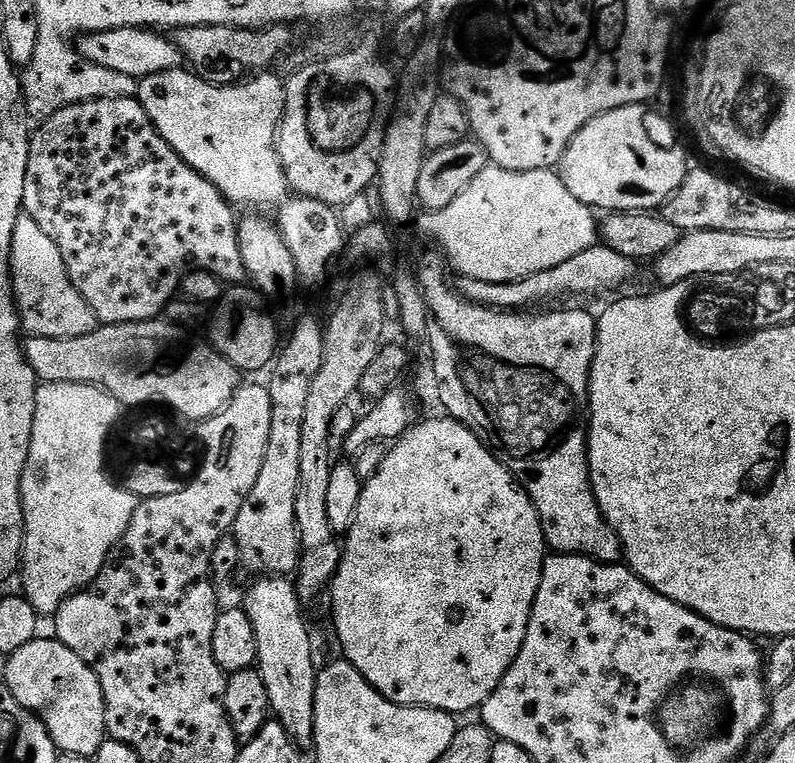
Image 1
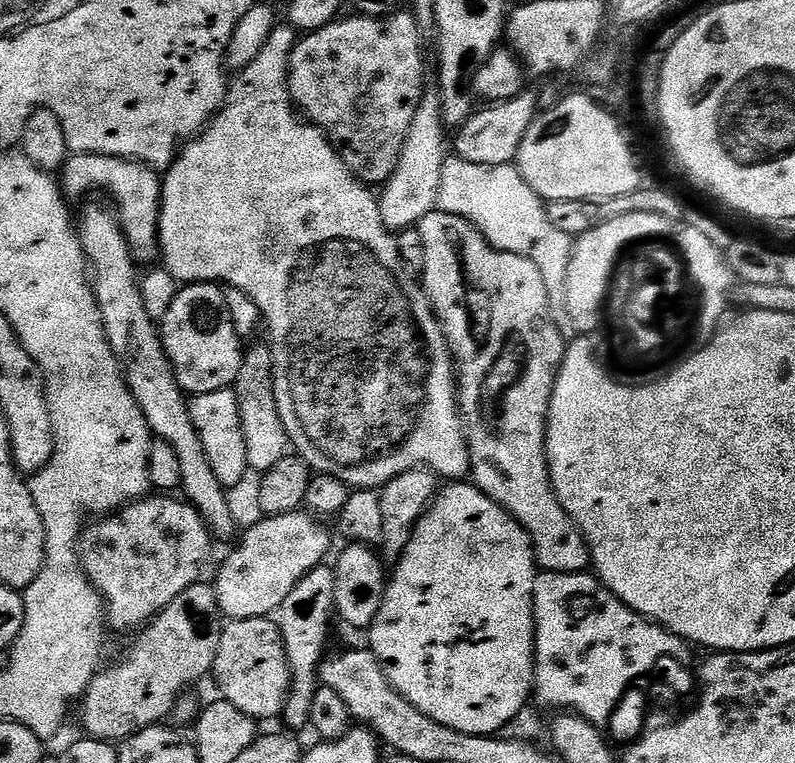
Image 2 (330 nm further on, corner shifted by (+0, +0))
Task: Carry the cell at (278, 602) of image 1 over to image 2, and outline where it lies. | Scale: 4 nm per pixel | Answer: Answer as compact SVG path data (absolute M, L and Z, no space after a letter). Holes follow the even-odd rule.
M87 204L83 205L85 208L80 216L78 212L80 248L90 269L92 293L96 295L100 307L110 350L114 350L118 358L124 380L130 386L153 437L174 446L174 454L178 454L183 499L196 509L213 537L228 536L232 532L229 493L218 482L218 478L214 478L214 470L210 470L210 458L206 458L206 450L202 450L202 438L198 438L198 430L194 430L194 422L190 418L189 397L164 352L164 338L157 321L146 314L138 272L136 276L137 261L132 259L132 251L128 248L115 211L111 207L103 208L100 204Z

